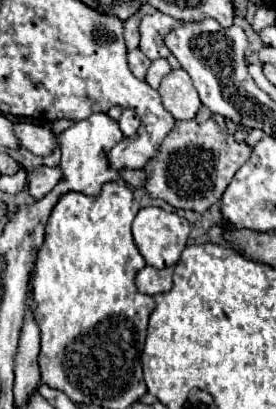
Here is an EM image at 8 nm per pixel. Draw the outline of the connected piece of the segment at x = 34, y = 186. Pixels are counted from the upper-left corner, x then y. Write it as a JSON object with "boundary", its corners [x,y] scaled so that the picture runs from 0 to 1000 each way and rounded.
{"boundary":[[[141,406],[105,425],[105,474],[134,489],[149,489],[156,479],[170,479],[214,445],[228,440],[228,421],[214,406],[199,411],[170,411],[170,406]]]}

